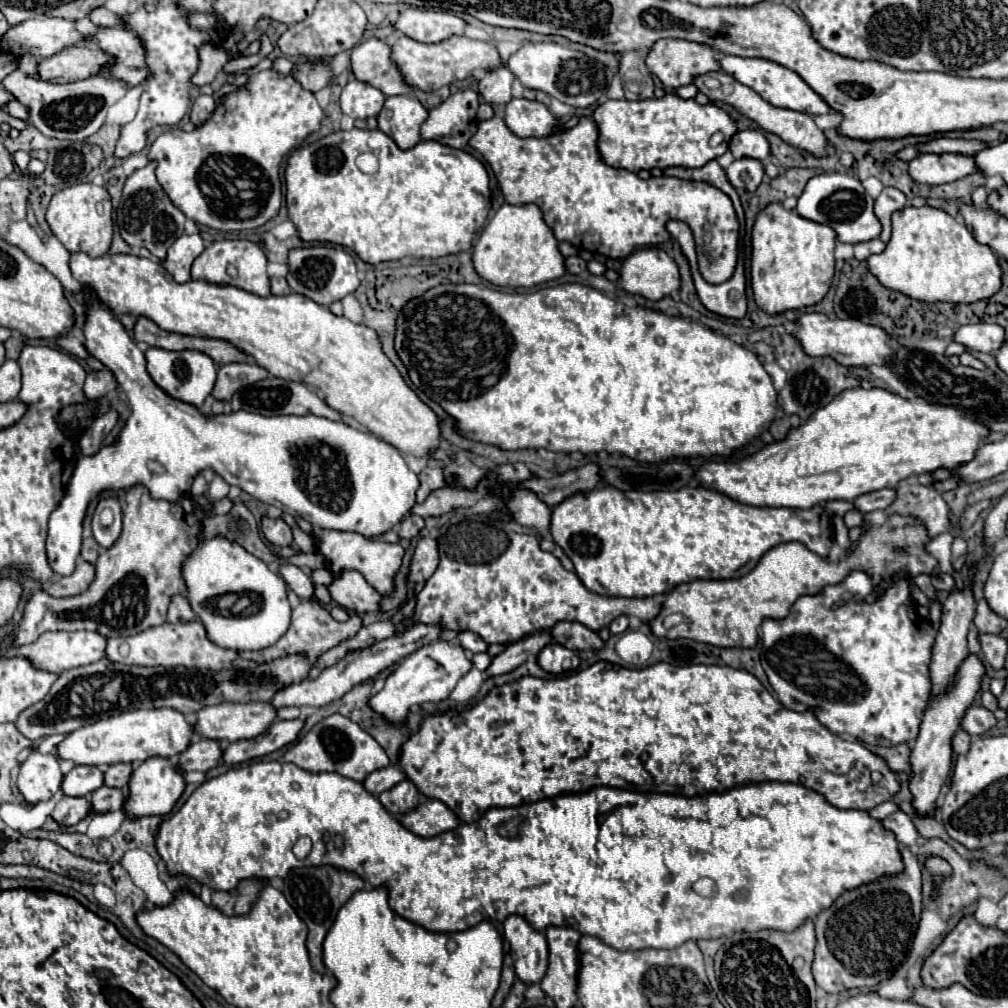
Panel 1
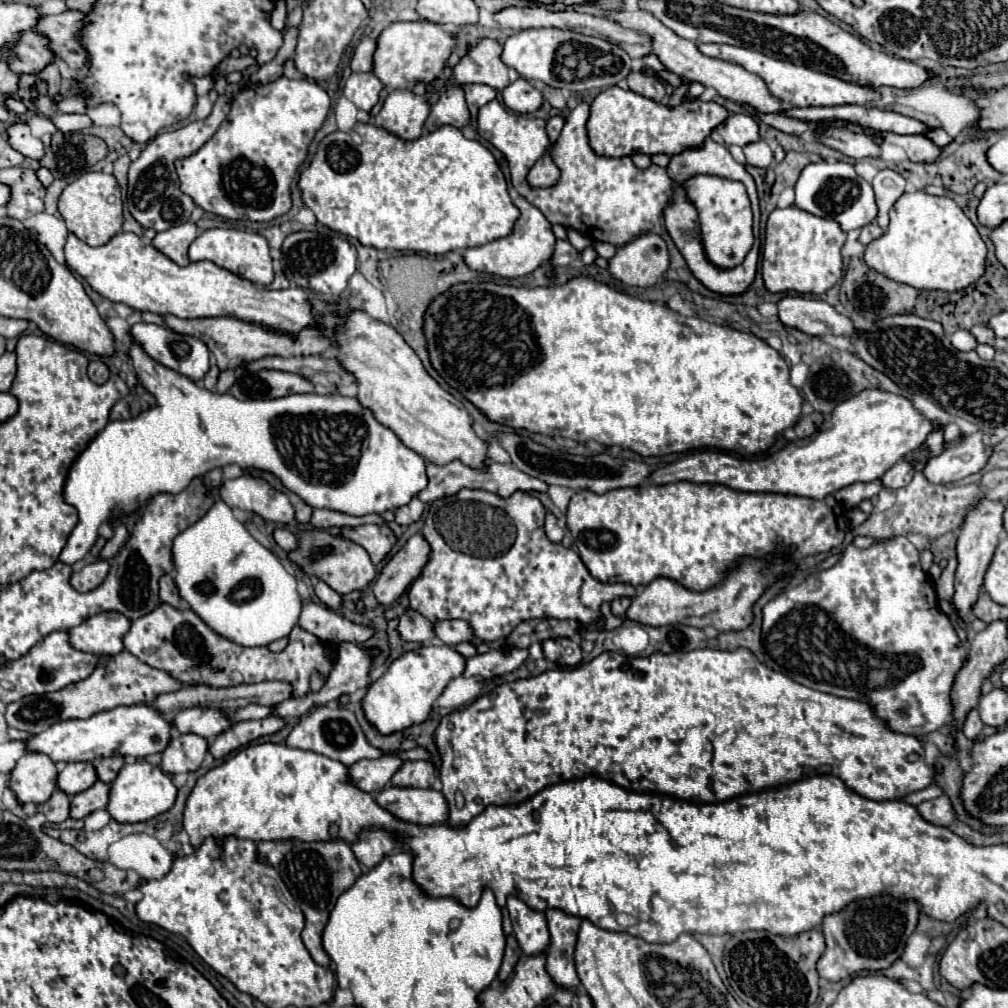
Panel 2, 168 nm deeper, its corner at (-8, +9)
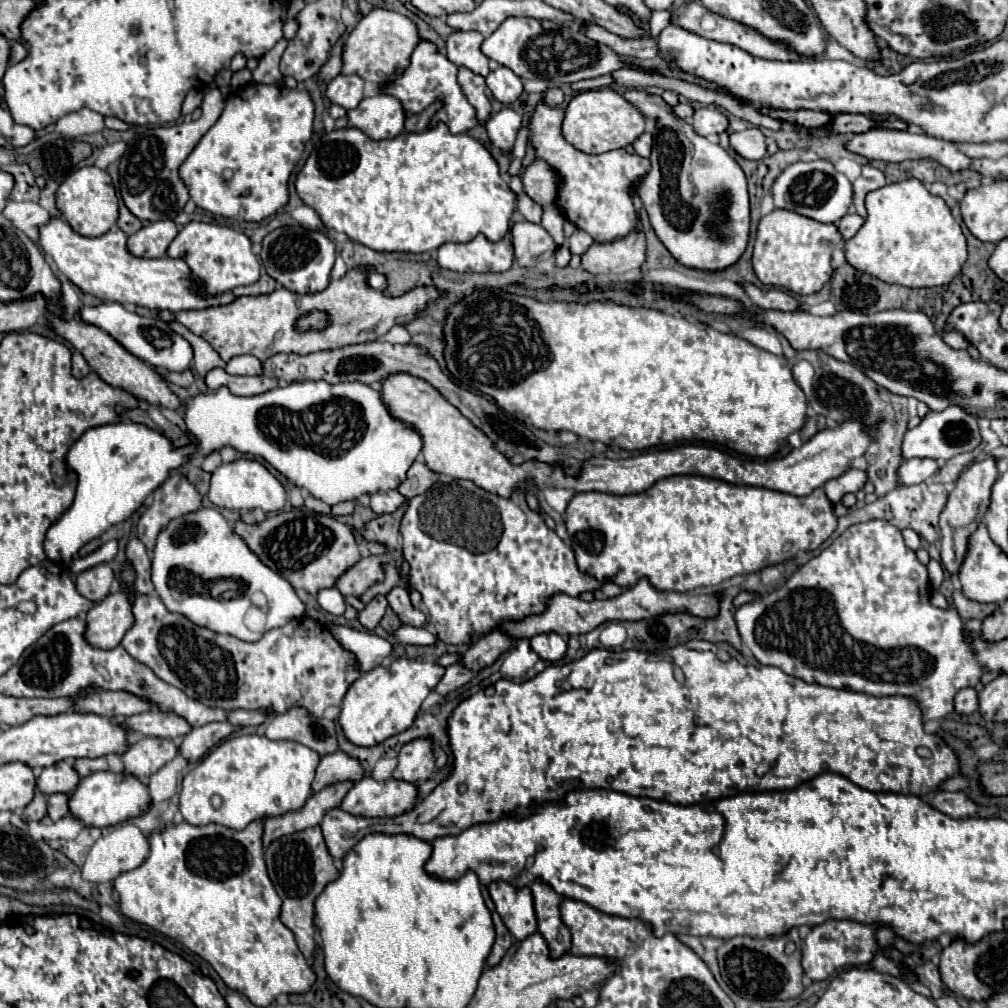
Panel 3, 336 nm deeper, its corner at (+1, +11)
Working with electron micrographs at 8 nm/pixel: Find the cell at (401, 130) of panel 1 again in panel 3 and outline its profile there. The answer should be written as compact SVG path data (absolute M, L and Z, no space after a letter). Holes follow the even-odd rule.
M391 94L363 98L355 110L349 110L349 126L359 128L373 140L395 138L405 130L403 104Z

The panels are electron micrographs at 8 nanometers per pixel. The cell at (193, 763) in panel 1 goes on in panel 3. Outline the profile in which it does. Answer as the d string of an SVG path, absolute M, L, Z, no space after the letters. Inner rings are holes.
M149 736L131 744L121 760L125 764L125 772L145 780L175 756L179 756L179 746L173 740Z

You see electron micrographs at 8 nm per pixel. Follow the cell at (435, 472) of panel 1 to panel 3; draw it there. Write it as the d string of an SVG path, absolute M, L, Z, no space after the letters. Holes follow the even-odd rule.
M415 462L411 468L409 468L409 476L407 480L399 486L399 492L405 496L405 498L413 498L421 492L427 492L437 480L441 478L441 474L429 470L425 464L421 462Z

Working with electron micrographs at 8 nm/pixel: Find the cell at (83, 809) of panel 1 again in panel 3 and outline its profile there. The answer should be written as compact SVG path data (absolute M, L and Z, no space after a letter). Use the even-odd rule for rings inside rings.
M37 792L33 802L23 810L21 818L25 822L29 822L29 820L41 820L45 816L47 816L47 800L45 800L45 796L41 792Z

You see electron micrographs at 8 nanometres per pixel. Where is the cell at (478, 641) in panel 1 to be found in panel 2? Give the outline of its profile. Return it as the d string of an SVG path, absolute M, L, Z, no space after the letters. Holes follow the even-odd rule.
M446 620L432 624L436 638L440 638L446 646L456 646L464 640L472 640L472 630L464 620Z

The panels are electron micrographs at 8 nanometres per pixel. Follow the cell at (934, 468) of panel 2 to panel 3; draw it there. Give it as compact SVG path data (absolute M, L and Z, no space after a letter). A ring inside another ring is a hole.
M917 458L917 460L903 460L903 464L897 470L899 484L921 484L935 476L939 472L939 462L929 458Z

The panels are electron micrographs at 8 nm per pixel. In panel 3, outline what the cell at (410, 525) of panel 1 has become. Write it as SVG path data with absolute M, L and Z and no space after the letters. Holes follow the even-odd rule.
M389 490L389 492L379 492L371 496L371 510L375 514L391 514L395 512L401 504L405 502L405 496L401 496L399 490Z

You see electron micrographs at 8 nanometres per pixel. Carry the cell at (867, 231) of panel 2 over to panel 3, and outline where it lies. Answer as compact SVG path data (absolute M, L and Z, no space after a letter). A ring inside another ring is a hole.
M855 212L843 216L843 218L837 222L837 228L839 228L839 232L843 234L843 240L845 240L845 242L851 240L851 238L857 234L857 230L863 226L863 222L865 222L865 220L863 220L861 216L857 216Z

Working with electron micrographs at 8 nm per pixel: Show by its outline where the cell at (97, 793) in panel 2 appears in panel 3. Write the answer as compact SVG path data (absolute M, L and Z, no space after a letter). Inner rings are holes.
M51 794L47 796L47 812L51 820L59 820L69 814L69 796L67 794Z

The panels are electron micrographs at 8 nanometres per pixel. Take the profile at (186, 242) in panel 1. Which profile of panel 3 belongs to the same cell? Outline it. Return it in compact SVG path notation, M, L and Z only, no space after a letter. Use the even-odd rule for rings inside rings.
M161 220L143 226L139 232L129 236L127 248L131 254L141 258L163 258L173 238L179 234L179 228L173 220Z

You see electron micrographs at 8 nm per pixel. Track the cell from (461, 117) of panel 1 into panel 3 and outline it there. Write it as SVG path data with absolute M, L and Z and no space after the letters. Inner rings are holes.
M437 98L427 110L423 110L421 114L415 114L415 116L409 116L407 120L405 120L405 130L409 130L409 132L423 132L427 126L429 126L429 120L433 118L433 114L439 110L443 106L443 102L441 102L441 98Z

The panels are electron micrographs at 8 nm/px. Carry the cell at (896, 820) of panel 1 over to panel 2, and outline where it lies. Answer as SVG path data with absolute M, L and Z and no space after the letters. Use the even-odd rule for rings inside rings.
M940 796L936 800L922 802L918 806L918 812L922 814L924 820L938 824L938 826L950 826L952 820L956 820L956 814L954 814L954 808L948 796Z

